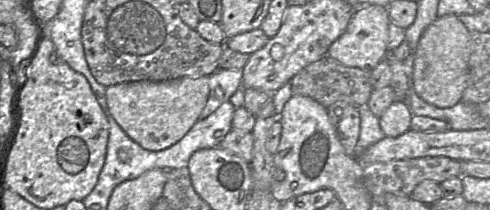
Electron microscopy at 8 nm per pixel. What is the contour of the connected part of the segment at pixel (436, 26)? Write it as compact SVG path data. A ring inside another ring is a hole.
M458 16L437 17L422 33L415 52L413 85L416 94L425 102L448 108L462 100L469 77L471 33Z

